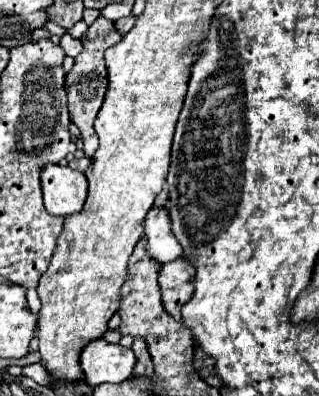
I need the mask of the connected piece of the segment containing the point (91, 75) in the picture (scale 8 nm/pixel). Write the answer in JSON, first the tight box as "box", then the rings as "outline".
{"box":[66,17,122,157],"outline":[[[98,17],[90,27],[88,31],[82,35],[82,43],[84,43],[84,49],[82,53],[76,57],[76,63],[72,67],[72,71],[66,75],[66,93],[68,93],[68,105],[70,105],[70,119],[72,123],[80,129],[82,133],[82,139],[84,139],[84,153],[86,157],[92,157],[92,153],[96,151],[98,147],[98,137],[96,137],[96,131],[92,127],[100,107],[102,107],[102,101],[104,101],[104,93],[108,89],[108,73],[106,73],[106,65],[104,65],[104,51],[112,45],[116,45],[118,41],[122,39],[122,35],[118,33],[118,29],[114,27],[112,21],[108,21],[106,17]]]}

